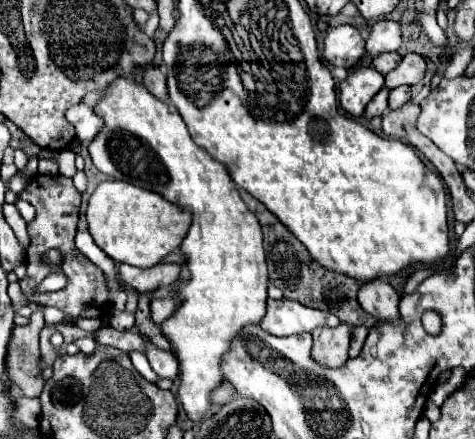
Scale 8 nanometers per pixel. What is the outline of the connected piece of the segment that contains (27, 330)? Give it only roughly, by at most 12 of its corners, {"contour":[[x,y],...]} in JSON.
{"contour":[[34,312],[12,332],[8,376],[38,398],[44,388],[38,338],[46,322]]}

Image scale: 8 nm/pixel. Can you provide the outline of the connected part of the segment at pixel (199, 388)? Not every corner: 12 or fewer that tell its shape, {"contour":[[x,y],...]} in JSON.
{"contour":[[114,80],[94,166],[190,210],[160,330],[202,422],[266,312],[258,218],[178,110]]}

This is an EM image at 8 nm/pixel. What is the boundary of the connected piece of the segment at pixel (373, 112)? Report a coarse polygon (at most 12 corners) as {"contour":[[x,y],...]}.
{"contour":[[382,88],[366,106],[370,120],[388,108],[388,88]]}

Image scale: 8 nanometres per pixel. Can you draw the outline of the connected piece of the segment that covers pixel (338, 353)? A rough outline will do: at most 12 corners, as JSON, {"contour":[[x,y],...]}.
{"contour":[[350,324],[316,328],[312,358],[340,366],[352,338]]}

